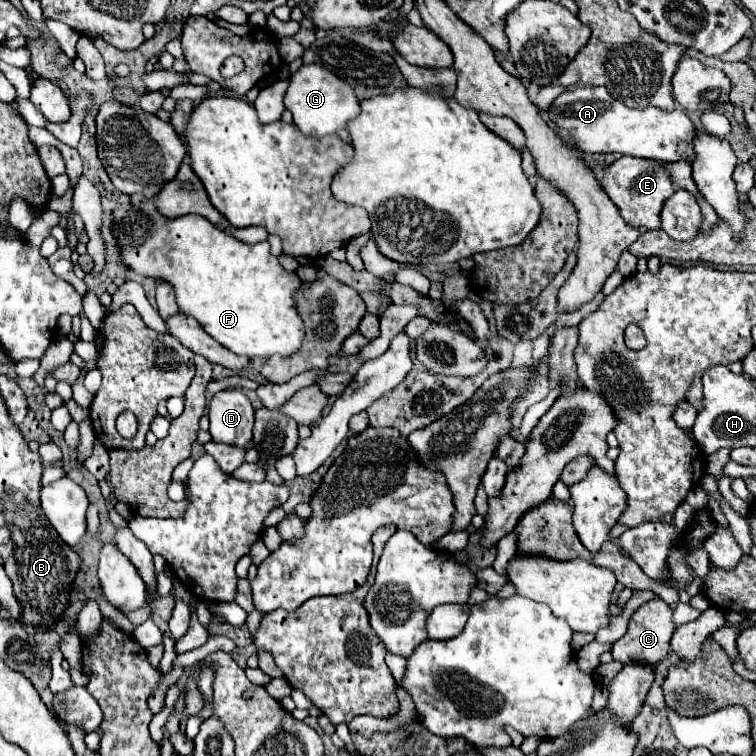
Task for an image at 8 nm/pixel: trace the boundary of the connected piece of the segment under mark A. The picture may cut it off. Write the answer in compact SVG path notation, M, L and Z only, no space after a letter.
M577 87L559 95L547 111L547 117L559 129L569 131L573 141L585 153L619 153L643 159L657 159L663 163L695 161L693 141L697 129L683 109L631 109L613 99L605 87Z

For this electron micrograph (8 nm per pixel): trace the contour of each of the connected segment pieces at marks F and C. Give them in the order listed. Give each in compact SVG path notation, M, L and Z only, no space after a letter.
M145 201L139 207L119 207L113 211L115 235L123 251L123 263L141 275L169 281L177 295L179 309L197 319L203 329L223 347L249 359L267 359L271 355L293 355L301 349L305 339L305 325L297 315L295 293L301 287L301 279L295 271L285 271L277 257L271 255L269 243L261 241L255 245L243 243L233 235L213 227L199 215L183 215L181 219L161 219L153 201Z
M655 597L653 601L649 603L643 603L629 619L629 629L627 633L613 643L611 647L611 655L615 661L621 661L621 663L629 663L629 661L639 661L639 663L645 663L653 669L657 669L671 653L671 637L675 633L677 625L673 621L673 607L667 605L661 597Z

